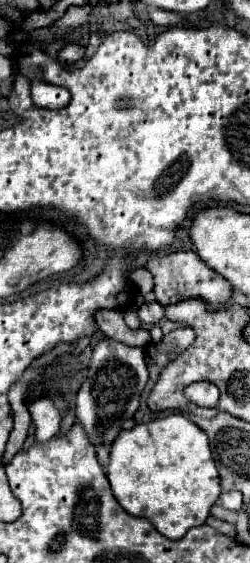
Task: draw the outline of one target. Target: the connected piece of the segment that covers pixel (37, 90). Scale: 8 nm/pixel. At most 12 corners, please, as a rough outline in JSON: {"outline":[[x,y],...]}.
{"outline":[[31,74],[31,98],[37,108],[61,110],[69,90]]}

